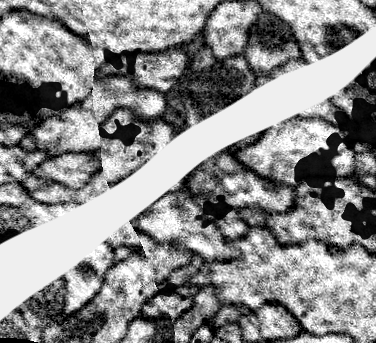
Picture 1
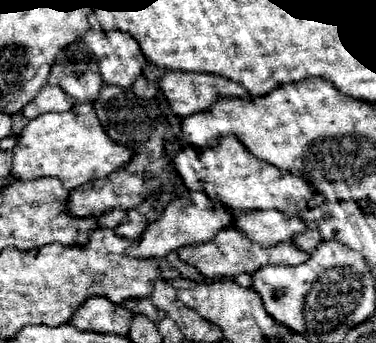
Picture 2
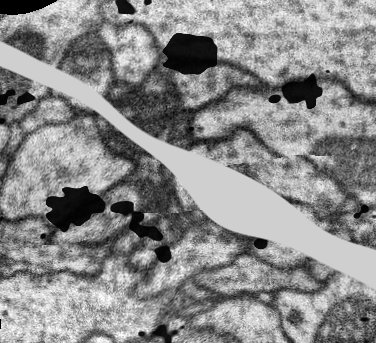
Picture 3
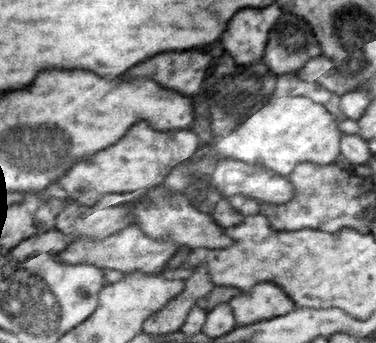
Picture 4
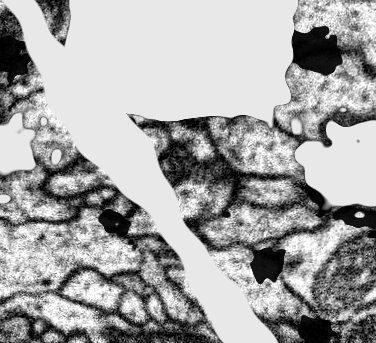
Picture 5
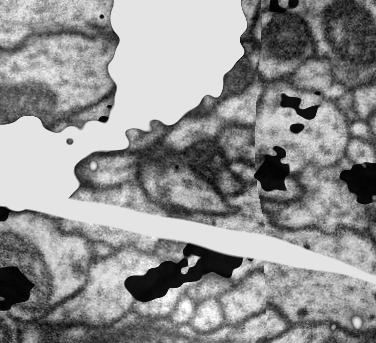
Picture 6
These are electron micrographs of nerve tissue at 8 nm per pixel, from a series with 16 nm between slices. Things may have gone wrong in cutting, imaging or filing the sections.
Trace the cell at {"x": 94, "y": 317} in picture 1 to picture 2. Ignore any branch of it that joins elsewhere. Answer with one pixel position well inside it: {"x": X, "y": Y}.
{"x": 239, "y": 313}

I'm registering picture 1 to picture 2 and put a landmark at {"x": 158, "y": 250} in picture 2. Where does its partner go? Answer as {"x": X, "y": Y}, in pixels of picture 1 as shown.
{"x": 209, "y": 252}

